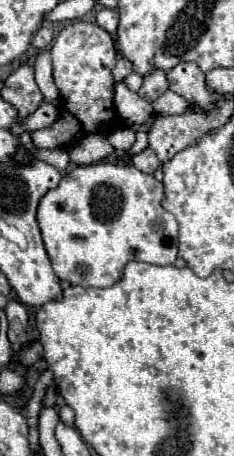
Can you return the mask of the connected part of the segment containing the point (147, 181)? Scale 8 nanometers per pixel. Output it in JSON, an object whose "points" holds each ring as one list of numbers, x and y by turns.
{"points":[[101,161,93,165,79,165,65,173,59,185,41,197,37,209,37,223,41,227,45,249,55,273,71,285,109,287,121,281,121,273,129,261,173,265,177,257,177,221,169,211,161,207,163,199,163,183,153,175,141,173,133,165]]}

